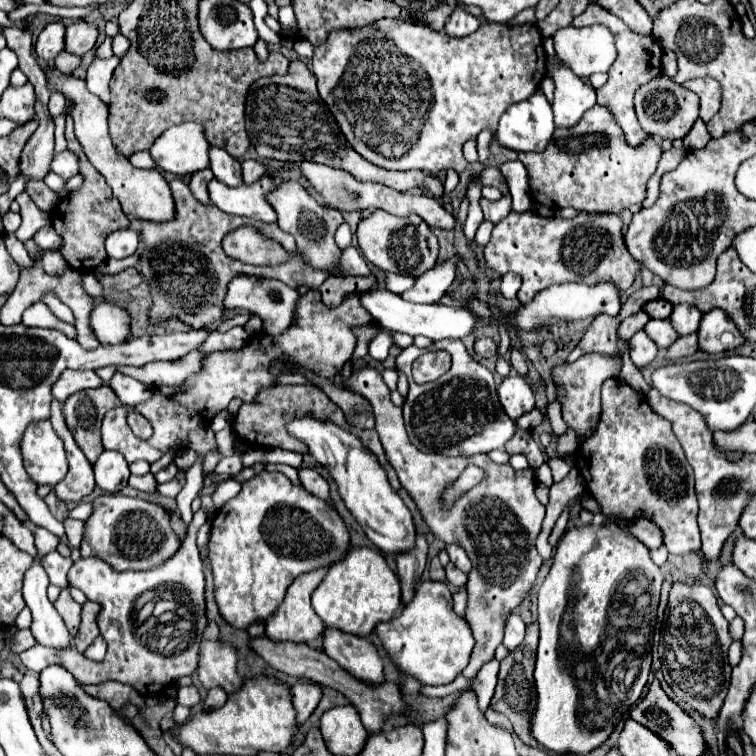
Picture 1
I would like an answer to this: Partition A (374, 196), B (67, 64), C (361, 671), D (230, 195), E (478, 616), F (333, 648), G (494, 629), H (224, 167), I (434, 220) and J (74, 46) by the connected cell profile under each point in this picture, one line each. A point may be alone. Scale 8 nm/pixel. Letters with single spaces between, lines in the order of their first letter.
A I
B
C F
D
E G
H
J

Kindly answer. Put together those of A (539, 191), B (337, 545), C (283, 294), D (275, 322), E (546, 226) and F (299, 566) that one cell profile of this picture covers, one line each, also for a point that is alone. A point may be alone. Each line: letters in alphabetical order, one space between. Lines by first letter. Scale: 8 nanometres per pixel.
A
B F
C D
E

